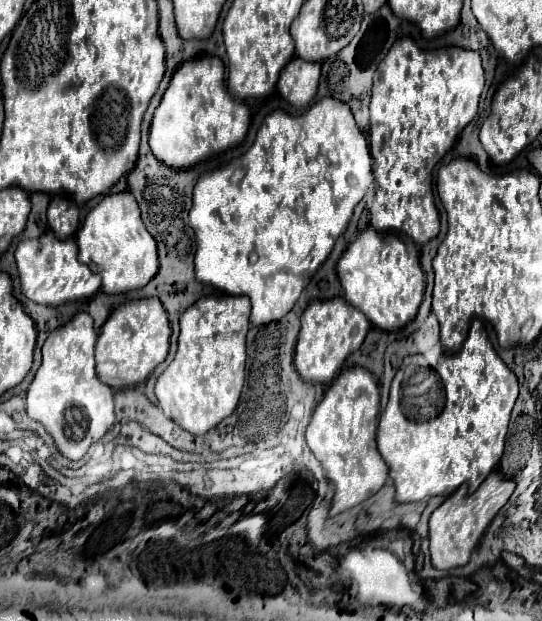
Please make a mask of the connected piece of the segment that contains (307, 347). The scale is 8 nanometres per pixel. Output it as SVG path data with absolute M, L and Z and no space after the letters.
M342 297L310 301L302 313L300 323L302 327L296 345L294 365L304 381L314 381L322 385L328 385L338 375L346 357L362 345L370 327L368 319L350 303L346 303Z

